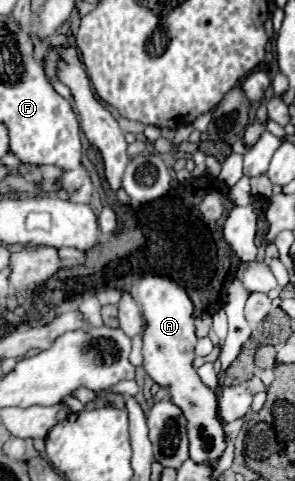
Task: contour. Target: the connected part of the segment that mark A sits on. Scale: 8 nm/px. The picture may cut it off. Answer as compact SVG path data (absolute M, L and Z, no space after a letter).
M144 276L136 284L136 300L140 302L144 320L142 340L146 374L160 386L168 384L172 400L182 408L182 412L186 412L190 458L196 462L218 460L226 448L226 436L224 426L216 414L216 392L206 388L192 368L194 346L198 338L194 336L194 308L188 294L176 282L164 276Z

